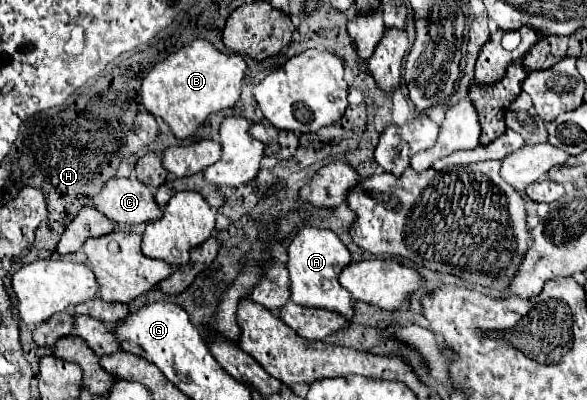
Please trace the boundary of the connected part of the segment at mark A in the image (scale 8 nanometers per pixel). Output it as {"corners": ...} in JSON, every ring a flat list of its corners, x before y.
{"corners":[[303,227,293,243,289,245,289,277,291,277,291,301,303,307,319,307,327,311,335,311,345,319,353,319,353,299,339,285,339,273,351,263,349,249,339,241,339,237,329,229]]}

